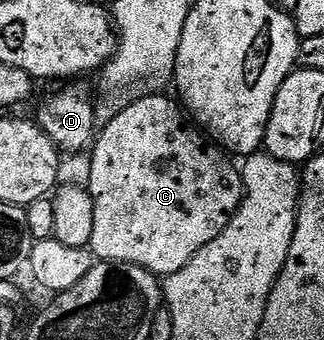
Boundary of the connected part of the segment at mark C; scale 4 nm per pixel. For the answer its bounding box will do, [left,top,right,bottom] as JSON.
[87,92,244,276]

